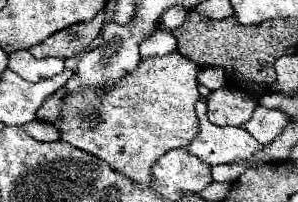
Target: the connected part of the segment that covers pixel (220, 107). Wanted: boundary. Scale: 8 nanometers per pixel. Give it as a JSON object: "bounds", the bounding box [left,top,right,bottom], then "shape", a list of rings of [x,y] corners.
{"bounds":[207,89,257,127],"shape":[[[217,89],[207,97],[207,117],[215,125],[235,125],[241,127],[251,119],[257,101],[247,97],[243,91]]]}

